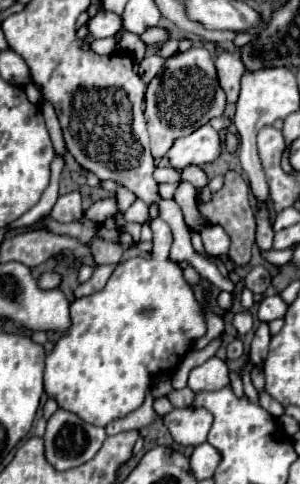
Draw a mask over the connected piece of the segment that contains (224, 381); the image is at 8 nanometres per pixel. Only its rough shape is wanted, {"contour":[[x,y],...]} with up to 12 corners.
{"contour":[[219,357],[189,373],[189,387],[217,391],[231,387],[227,363]]}

